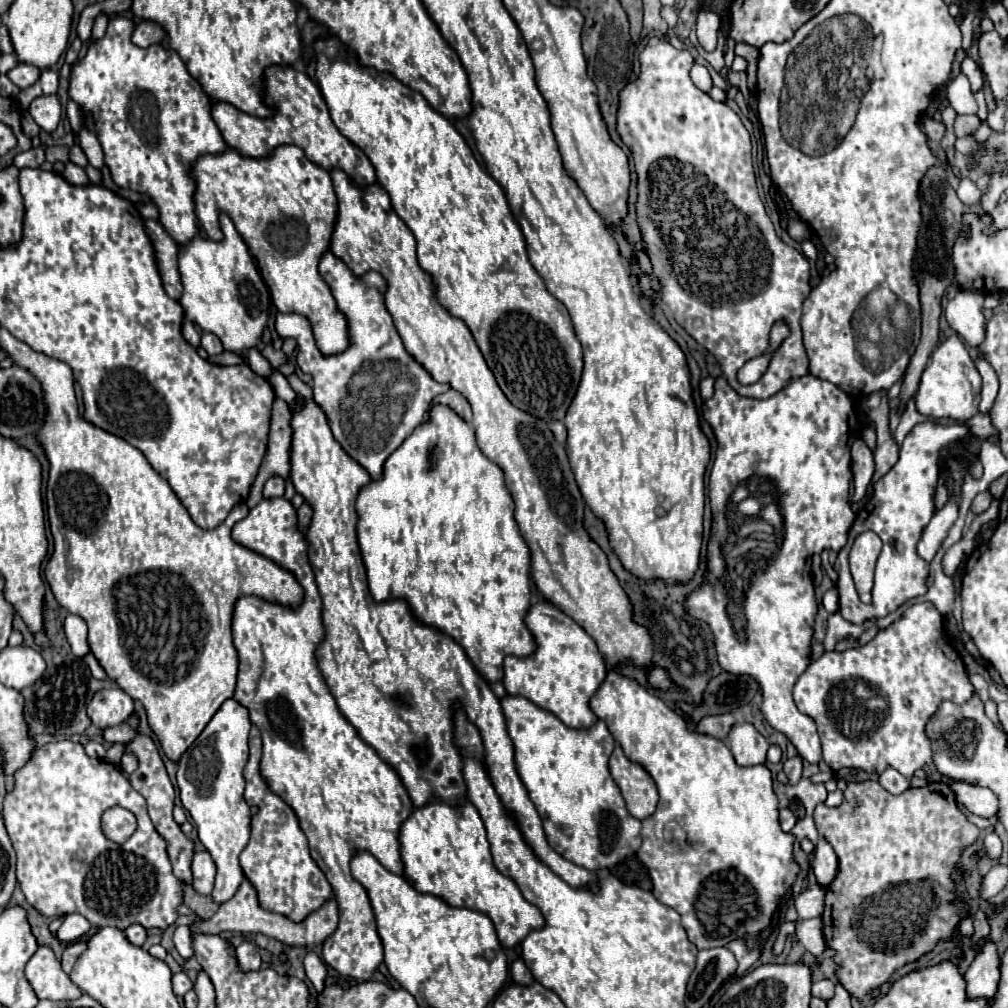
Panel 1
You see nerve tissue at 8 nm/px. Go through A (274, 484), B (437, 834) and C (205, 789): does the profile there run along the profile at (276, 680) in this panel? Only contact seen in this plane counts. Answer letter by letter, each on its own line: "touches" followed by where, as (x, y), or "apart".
A: touches (273, 497)
B: touches (400, 844)
C: touches (245, 706)

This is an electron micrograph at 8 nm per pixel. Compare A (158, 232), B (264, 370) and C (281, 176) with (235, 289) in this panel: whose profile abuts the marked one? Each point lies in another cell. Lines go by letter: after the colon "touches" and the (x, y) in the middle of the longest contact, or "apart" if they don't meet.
A: touches (179, 274)
B: touches (250, 349)
C: touches (246, 245)

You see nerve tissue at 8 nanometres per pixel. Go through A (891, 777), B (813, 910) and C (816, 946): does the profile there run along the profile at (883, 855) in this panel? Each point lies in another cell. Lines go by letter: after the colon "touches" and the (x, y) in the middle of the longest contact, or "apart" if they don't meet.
A: touches (889, 791)
B: touches (824, 903)
C: touches (823, 932)

